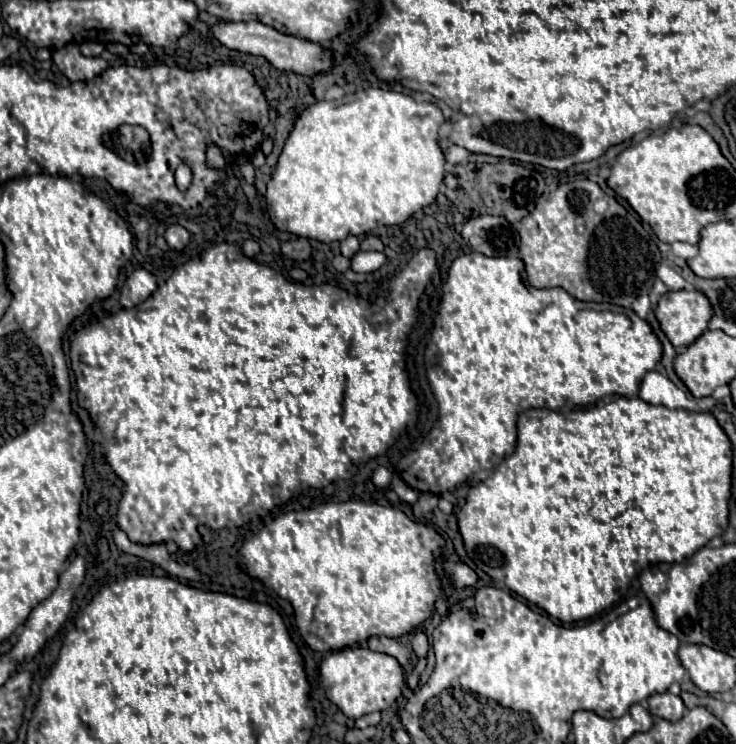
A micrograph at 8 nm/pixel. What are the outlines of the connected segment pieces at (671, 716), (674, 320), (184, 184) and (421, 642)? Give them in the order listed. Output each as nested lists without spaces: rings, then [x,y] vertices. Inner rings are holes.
[[[668,691],[664,693],[656,693],[648,699],[648,711],[654,715],[654,717],[660,717],[660,719],[666,719],[666,721],[678,721],[682,715],[684,715],[684,703],[678,695],[672,695]]]
[[[668,291],[660,297],[654,315],[668,341],[678,349],[704,333],[712,307],[700,291]]]
[[[186,163],[178,165],[178,169],[176,169],[176,183],[178,183],[178,188],[181,191],[188,189],[188,187],[191,185],[192,178],[192,169],[190,169]]]
[[[418,631],[418,633],[414,635],[414,639],[412,639],[412,649],[414,649],[414,653],[416,653],[418,657],[424,657],[424,655],[428,653],[428,639],[426,639],[426,635],[424,635],[422,631]]]

